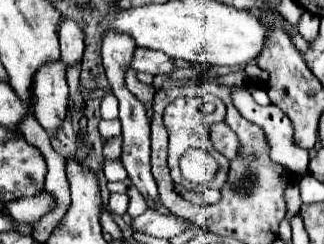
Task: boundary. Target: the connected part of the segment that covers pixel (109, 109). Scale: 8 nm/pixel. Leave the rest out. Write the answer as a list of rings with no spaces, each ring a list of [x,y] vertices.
[[[105,93],[101,99],[101,117],[103,119],[115,119],[117,117],[117,99],[113,93]]]

